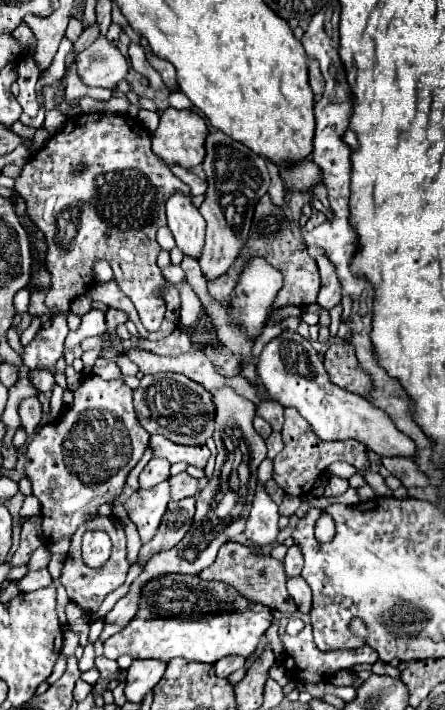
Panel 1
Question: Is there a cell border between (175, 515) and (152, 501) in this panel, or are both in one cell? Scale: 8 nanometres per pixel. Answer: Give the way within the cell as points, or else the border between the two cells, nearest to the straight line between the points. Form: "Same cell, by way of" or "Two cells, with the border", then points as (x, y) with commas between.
Two cells, with the border (143, 545), (147, 544), (155, 536), (156, 530), (160, 525), (162, 516), (165, 514), (165, 511), (167, 510), (167, 505), (171, 501)

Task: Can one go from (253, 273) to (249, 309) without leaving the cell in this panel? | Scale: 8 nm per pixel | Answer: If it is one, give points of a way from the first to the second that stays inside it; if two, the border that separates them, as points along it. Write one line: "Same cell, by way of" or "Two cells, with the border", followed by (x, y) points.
Same cell, by way of (257, 295)

